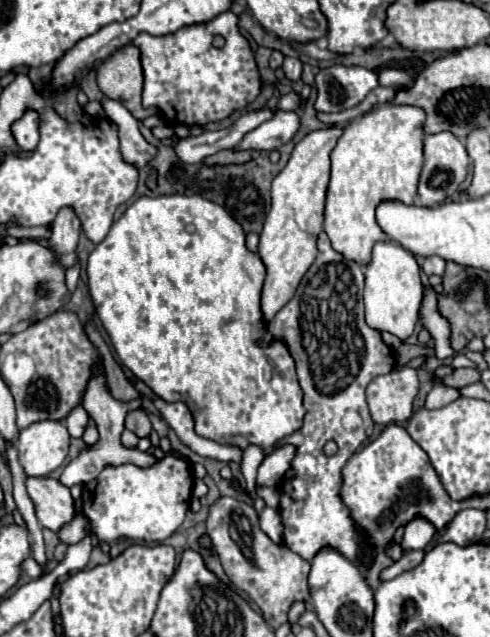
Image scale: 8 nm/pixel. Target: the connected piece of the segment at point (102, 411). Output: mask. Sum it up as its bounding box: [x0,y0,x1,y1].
[59,376,157,488]

